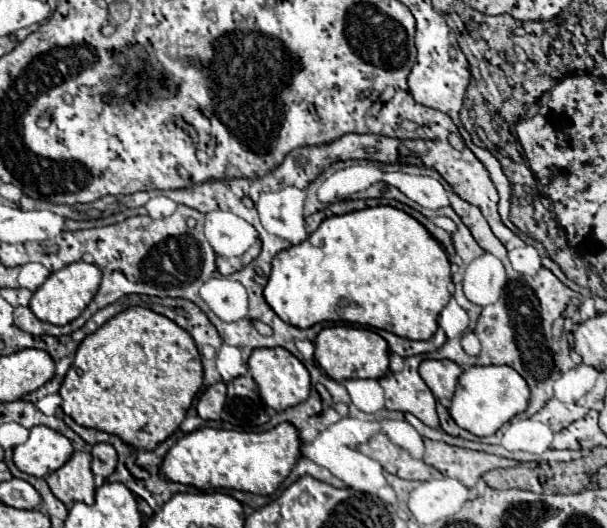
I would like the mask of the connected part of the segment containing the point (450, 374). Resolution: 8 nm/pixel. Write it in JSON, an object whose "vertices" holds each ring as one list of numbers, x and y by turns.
{"vertices":[[426,359,420,365,420,377,426,381,426,385,432,389,432,393,442,399,442,397,452,397,456,389,456,381,462,373,462,367,456,365,454,361,434,361]]}

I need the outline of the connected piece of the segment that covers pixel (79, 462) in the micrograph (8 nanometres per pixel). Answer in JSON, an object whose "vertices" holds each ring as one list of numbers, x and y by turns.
{"vertices":[[74,453,58,471,46,477,50,491,60,499,68,509,72,503,82,501,86,505,94,503,94,473,90,469,90,453]]}

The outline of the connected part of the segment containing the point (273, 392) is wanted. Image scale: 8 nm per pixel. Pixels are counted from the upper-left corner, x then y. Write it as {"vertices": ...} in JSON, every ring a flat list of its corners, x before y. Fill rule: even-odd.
{"vertices":[[284,347,254,349,250,359,248,359,248,371,258,385,258,393,262,397,262,401,276,411,282,411,290,405,298,405,298,401,306,401,306,397,310,395,310,373,308,373,308,369,302,365,300,359,296,359]]}

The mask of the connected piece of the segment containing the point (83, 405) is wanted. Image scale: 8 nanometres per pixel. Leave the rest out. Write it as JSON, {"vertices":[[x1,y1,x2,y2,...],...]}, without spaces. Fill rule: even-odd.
{"vertices":[[130,307,114,315,106,325,82,341,74,355,74,363,62,381,60,397,64,399,64,413,78,425,118,435,130,447,152,451,178,429,186,409,192,406,202,386,201,354,190,333,160,313,146,307]]}

